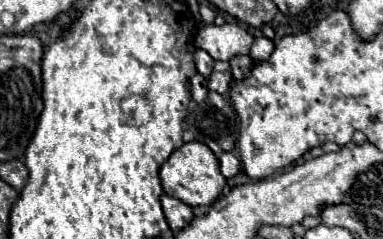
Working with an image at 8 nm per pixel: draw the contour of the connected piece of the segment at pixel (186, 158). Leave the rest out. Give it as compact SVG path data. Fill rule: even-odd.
M191 141L191 143L183 143L179 149L175 149L173 155L163 163L161 185L169 197L175 197L191 207L211 205L221 195L221 191L225 187L225 177L221 175L219 161L213 155L213 151L209 151L209 147L205 147L205 143Z

